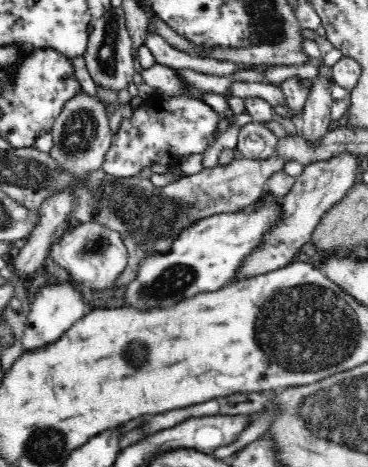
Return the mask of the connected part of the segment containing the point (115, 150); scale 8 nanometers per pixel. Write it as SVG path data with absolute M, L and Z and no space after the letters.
M185 95L162 96L141 101L140 105L133 109L131 118L123 119L119 130L112 136L111 146L100 170L117 178L129 179L135 177L135 174L144 170L145 167L155 163L170 167L176 164L181 157L190 156L191 154L203 154L216 141L215 133L219 121L222 121L219 114L213 111L211 106L195 97Z

